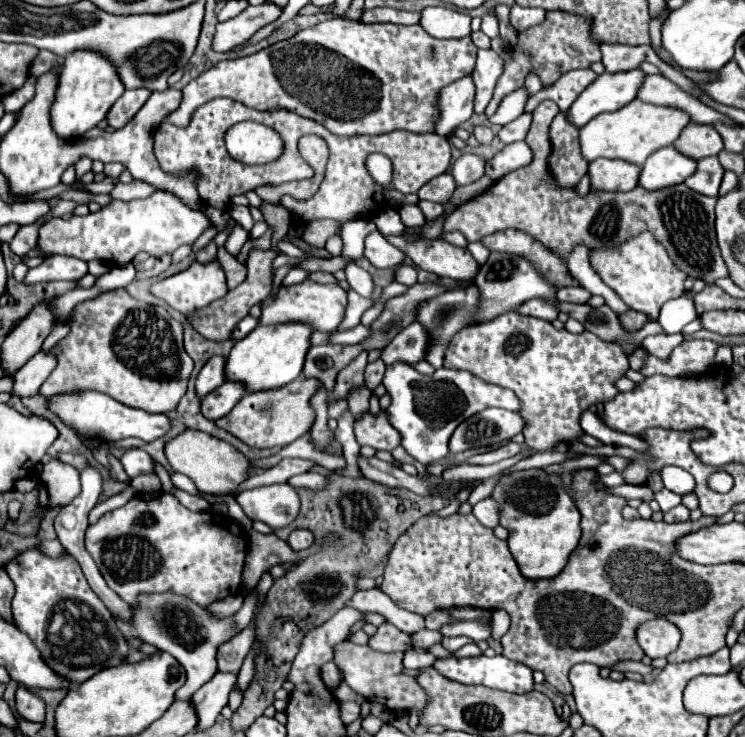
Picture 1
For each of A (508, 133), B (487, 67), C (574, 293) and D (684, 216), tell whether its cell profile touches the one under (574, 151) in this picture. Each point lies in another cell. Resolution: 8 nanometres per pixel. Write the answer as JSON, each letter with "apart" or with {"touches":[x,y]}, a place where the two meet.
{"A":"apart","B":"apart","C":"apart","D":{"touches":[550,155]}}

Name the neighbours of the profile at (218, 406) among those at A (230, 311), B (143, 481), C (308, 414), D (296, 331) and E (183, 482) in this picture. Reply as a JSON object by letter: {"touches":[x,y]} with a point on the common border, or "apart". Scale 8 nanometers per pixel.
{"A":"apart","B":"apart","C":{"touches":[231,410]},"D":{"touches":[238,381]},"E":"apart"}

